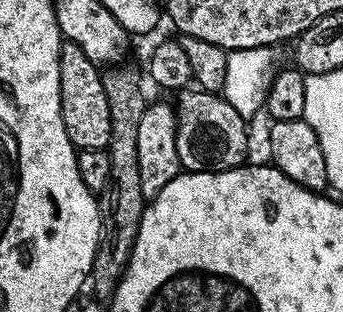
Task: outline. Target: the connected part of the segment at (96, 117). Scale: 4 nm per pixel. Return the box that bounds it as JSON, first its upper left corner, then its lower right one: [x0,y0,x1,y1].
[59,40,111,150]

